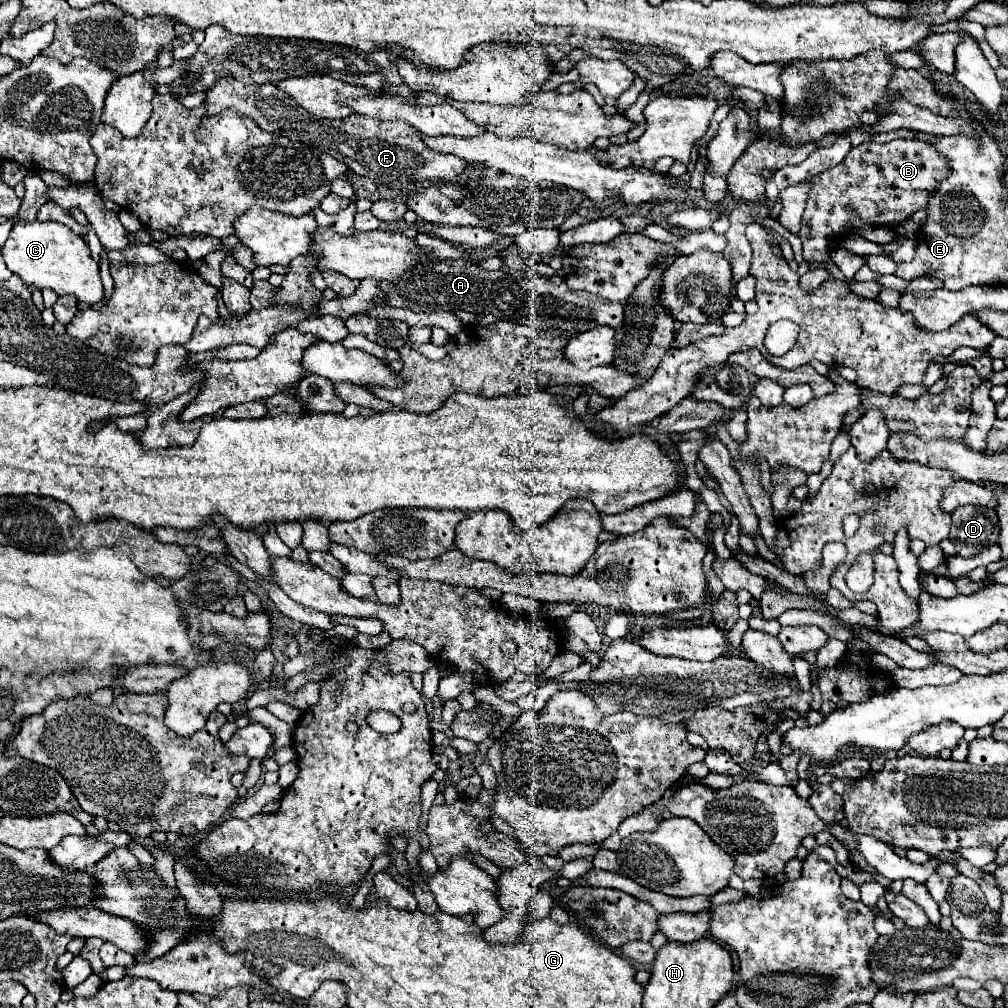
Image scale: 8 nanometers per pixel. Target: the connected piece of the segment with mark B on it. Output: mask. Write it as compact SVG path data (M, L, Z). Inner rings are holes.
M895 139L889 143L861 143L847 153L841 165L803 181L801 185L809 183L811 189L807 193L799 237L809 269L827 269L825 263L831 261L831 247L853 231L853 215L871 227L895 227L929 205L931 195L941 179L949 177L949 171L949 159L927 141Z

